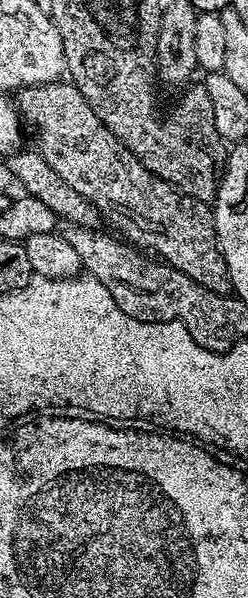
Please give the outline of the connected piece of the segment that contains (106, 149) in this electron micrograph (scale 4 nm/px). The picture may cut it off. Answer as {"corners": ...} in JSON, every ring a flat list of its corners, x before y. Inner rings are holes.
{"corners":[[55,81,53,83,39,83,37,87,23,87,17,92,16,106,19,114,23,117,25,124,30,128,38,127,38,143,36,149,44,157,44,161,48,161,48,165,52,165,52,169,56,169,56,173,60,176,60,181,64,181,64,185,72,185,72,189,76,189,76,193,80,193,87,201,94,206,103,220,106,219,115,227,113,230,117,232,123,240,132,244,135,248,143,249,147,247,161,262,169,263,180,273,184,273,188,277,192,277,192,281,196,281,200,285,204,285,204,289,212,289,212,293,217,295,229,295,232,288,230,286,230,277,228,275,228,265,224,263,224,257,218,248,218,238,216,238,216,229,214,228,214,213,209,203,202,203,198,199,193,199,185,195,183,191,178,191,168,181,164,181,160,177,156,177,148,169,144,169,142,162,122,144,117,137,106,128,100,121,100,117,96,117,94,110,88,105,88,101,80,93,80,89,69,81]]}

